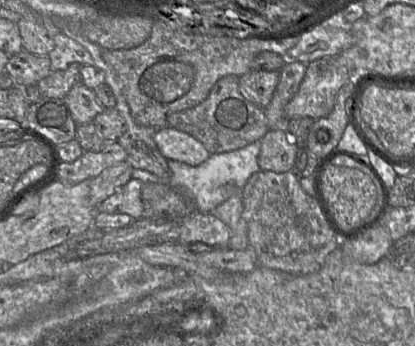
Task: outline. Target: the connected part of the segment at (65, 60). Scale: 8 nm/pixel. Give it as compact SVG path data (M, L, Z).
M63 33L53 35L54 48L48 54L51 61L51 72L66 69L72 63L95 65L88 50Z

